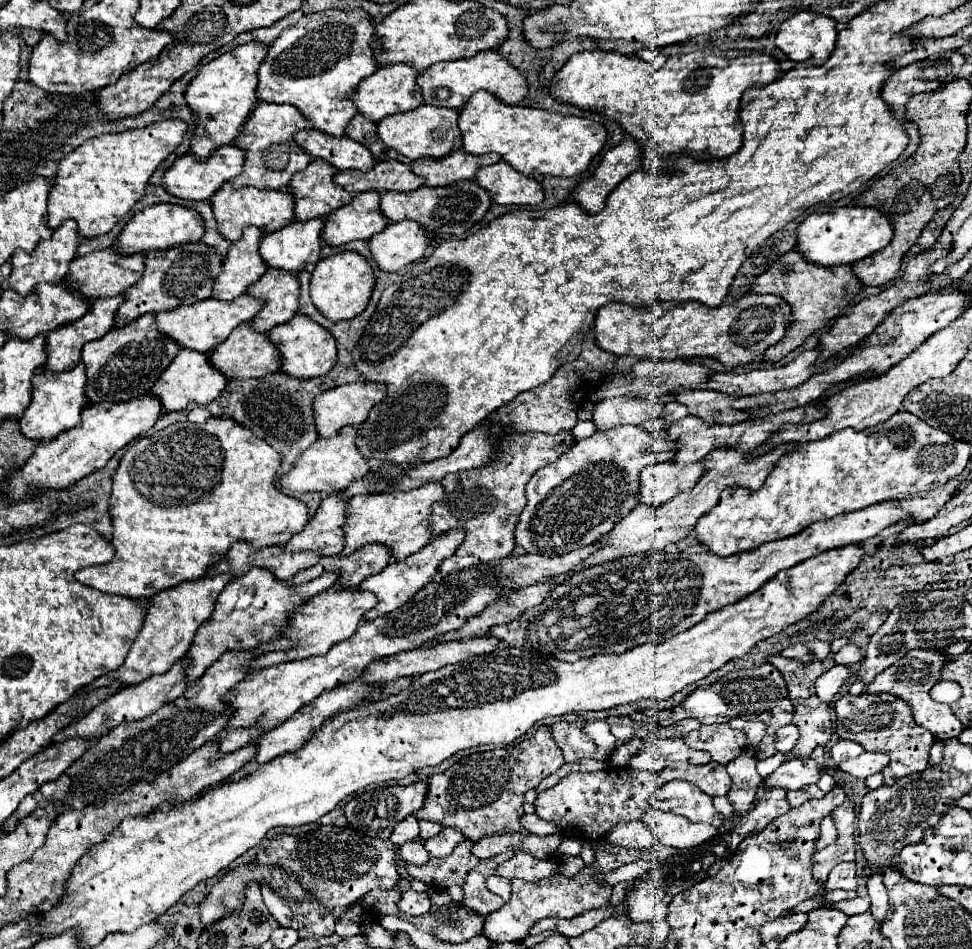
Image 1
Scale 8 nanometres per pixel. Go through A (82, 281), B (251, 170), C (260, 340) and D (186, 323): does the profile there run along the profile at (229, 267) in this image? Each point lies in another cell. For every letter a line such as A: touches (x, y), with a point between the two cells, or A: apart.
A: apart
B: apart
C: apart
D: touches (227, 300)

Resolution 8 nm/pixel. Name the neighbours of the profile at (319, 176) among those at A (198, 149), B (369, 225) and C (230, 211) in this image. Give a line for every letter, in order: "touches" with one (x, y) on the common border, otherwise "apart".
A: apart
B: touches (339, 208)
C: touches (293, 202)

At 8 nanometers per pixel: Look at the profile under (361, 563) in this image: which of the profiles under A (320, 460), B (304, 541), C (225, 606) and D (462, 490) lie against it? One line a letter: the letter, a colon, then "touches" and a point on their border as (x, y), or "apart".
A: apart
B: touches (330, 555)
C: touches (315, 578)
D: apart

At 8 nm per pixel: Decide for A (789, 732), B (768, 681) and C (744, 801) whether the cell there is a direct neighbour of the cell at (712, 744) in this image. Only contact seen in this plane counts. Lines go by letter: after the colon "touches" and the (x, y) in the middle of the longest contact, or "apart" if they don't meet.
A: apart
B: touches (714, 723)
C: touches (737, 756)

